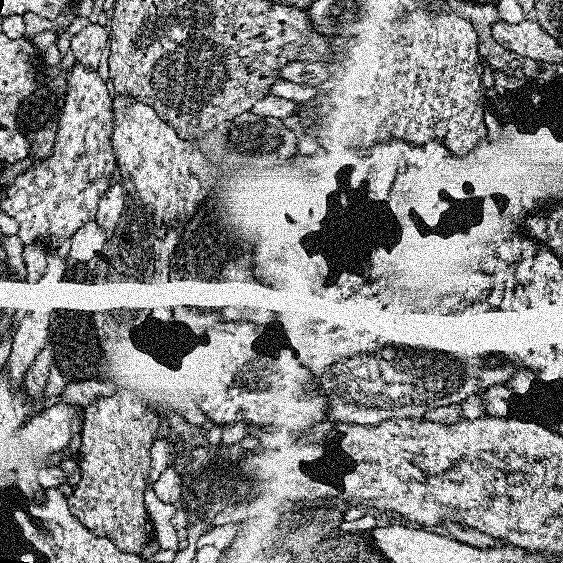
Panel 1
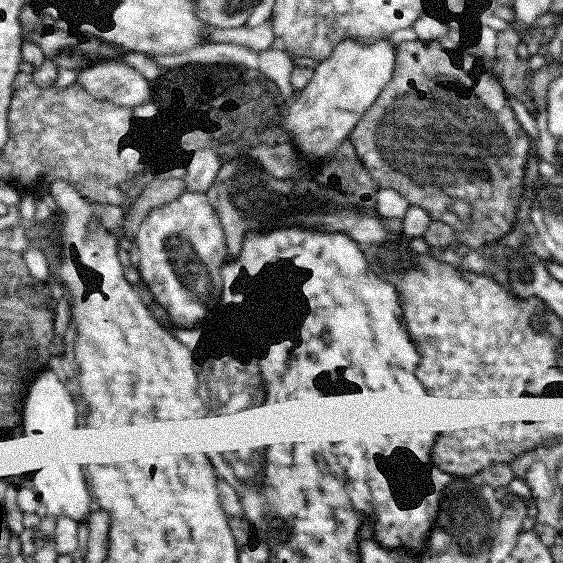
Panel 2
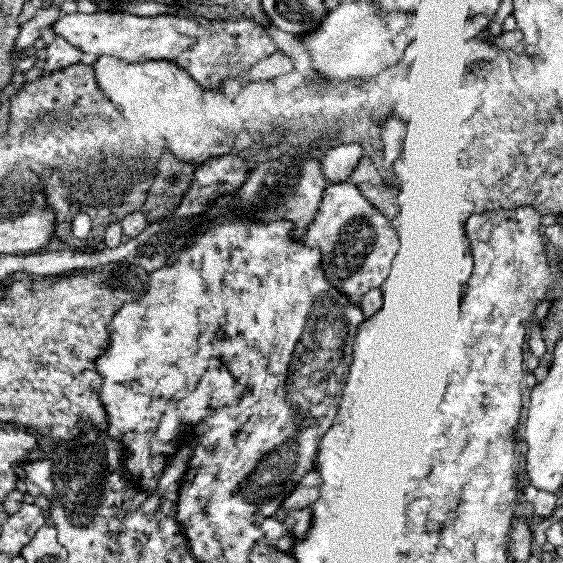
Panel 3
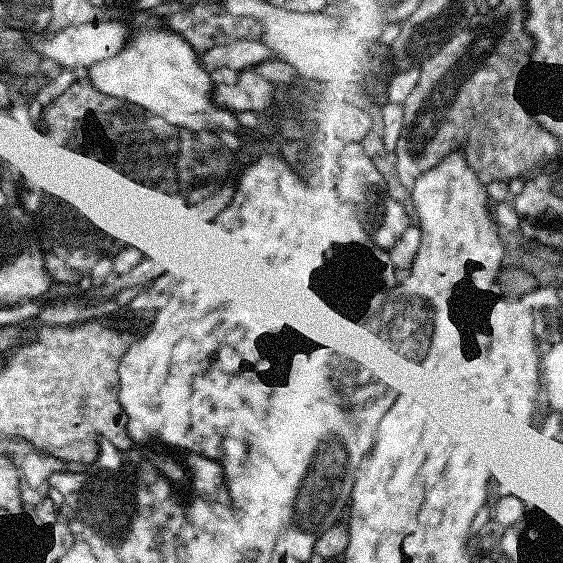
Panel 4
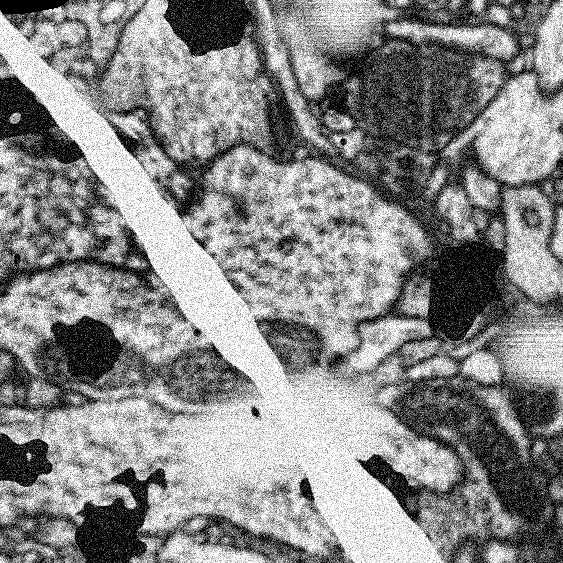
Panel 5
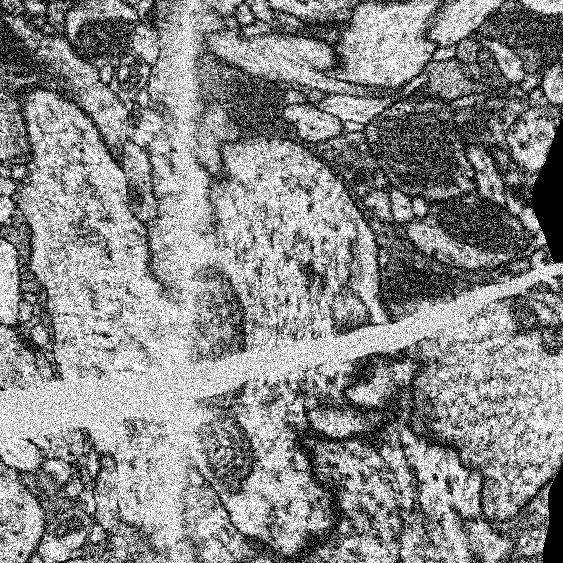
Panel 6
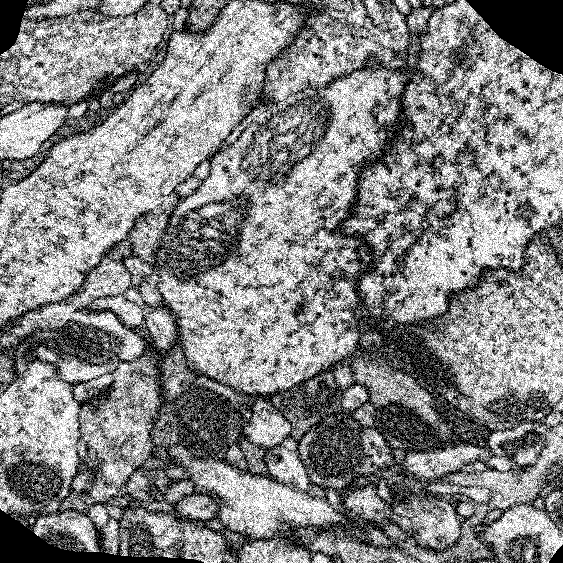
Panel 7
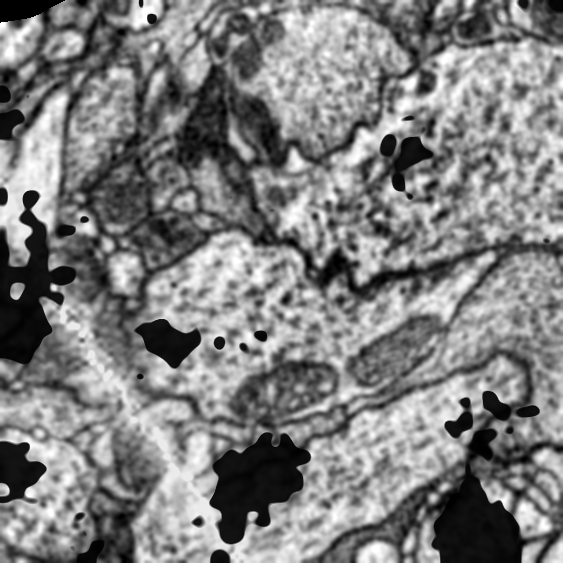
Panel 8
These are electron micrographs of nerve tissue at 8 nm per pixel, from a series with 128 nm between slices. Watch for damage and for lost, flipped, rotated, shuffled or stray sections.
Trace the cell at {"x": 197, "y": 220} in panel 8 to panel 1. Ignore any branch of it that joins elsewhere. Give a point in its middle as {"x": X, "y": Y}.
{"x": 272, "y": 107}

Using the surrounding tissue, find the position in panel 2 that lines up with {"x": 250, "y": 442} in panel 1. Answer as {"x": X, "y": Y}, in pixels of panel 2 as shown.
{"x": 124, "y": 267}

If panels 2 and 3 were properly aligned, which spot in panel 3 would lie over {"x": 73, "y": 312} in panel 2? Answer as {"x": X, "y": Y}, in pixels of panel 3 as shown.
{"x": 516, "y": 332}

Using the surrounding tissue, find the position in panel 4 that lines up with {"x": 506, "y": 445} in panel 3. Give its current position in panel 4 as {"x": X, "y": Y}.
{"x": 517, "y": 402}

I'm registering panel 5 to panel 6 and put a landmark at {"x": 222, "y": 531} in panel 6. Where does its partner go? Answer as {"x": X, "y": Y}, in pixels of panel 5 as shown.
{"x": 26, "y": 381}

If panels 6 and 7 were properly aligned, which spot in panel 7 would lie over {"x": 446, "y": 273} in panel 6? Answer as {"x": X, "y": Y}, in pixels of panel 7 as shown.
{"x": 430, "y": 380}

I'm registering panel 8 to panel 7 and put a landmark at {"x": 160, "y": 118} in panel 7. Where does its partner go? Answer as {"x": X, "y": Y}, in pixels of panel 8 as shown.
{"x": 421, "y": 440}

